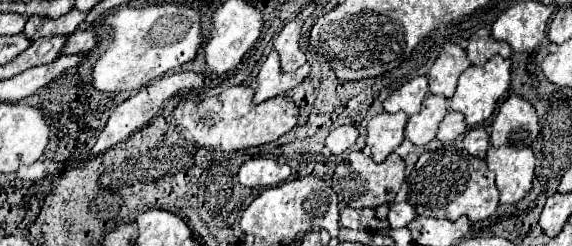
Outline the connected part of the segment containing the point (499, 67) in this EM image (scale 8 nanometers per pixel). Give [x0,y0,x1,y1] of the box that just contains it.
[450,55,512,127]

